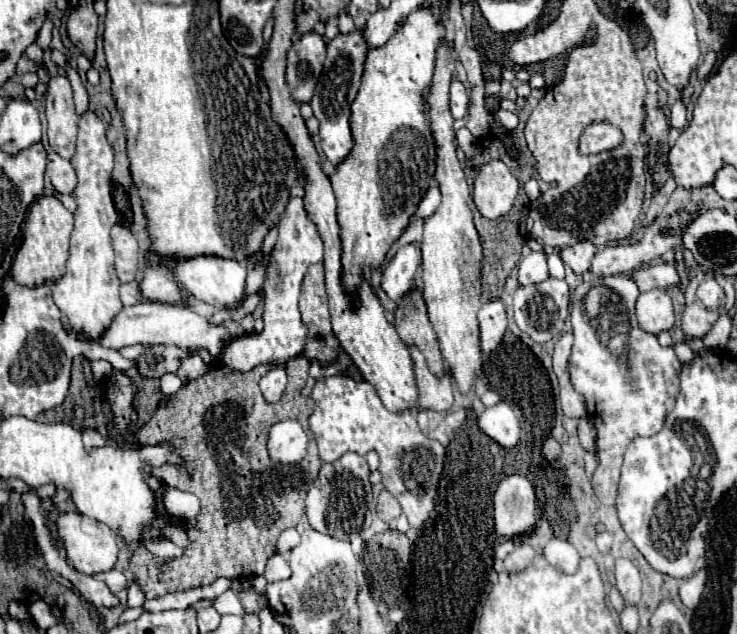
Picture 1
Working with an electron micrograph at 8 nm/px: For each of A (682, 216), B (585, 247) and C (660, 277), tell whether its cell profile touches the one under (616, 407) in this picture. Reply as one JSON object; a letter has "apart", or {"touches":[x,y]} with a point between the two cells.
{"A":{"touches":[617,274]},"B":"apart","C":{"touches":[635,282]}}

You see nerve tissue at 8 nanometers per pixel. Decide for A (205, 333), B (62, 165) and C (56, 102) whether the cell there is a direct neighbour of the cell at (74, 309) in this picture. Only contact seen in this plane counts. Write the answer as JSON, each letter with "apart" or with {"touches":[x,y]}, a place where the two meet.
{"A":{"touches":[110,324]},"B":{"touches":[76,175]},"C":{"touches":[76,137]}}

